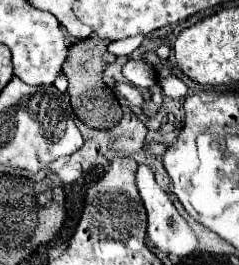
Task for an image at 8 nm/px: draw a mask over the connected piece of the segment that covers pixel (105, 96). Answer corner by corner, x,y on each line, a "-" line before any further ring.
93,34
89,38
73,44
69,48
67,60
63,64
63,72
65,72
67,80
69,80
67,92
71,96
71,106
73,106
75,116
83,124
87,124
89,128
97,128
97,130
107,130
107,128
117,126
119,120
121,120
121,116
123,116
121,106
119,106
115,94
101,80
101,72
105,70
105,66
111,64
111,62
115,62
115,58
117,58
117,56
113,56
113,54
107,52
107,46
109,46
107,40
101,40
101,38
97,38

